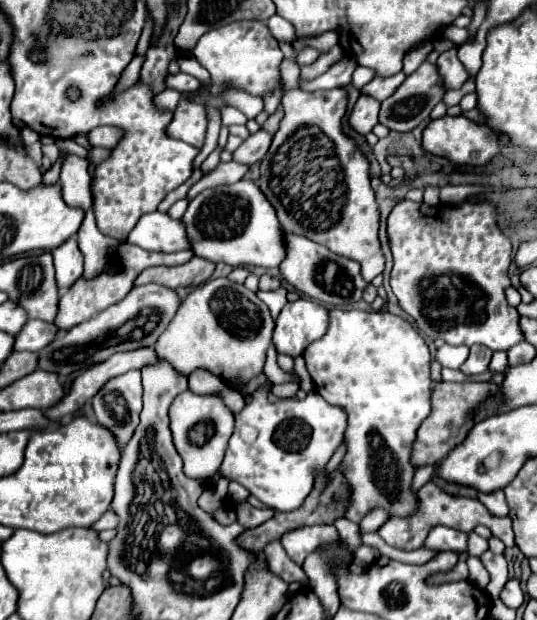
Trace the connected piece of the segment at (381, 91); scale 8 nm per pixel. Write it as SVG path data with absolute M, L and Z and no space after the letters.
M396 73L390 77L374 77L370 83L366 83L362 87L362 93L370 95L378 101L384 101L384 99L388 99L388 95L392 95L402 85L404 79L406 79L404 73Z

